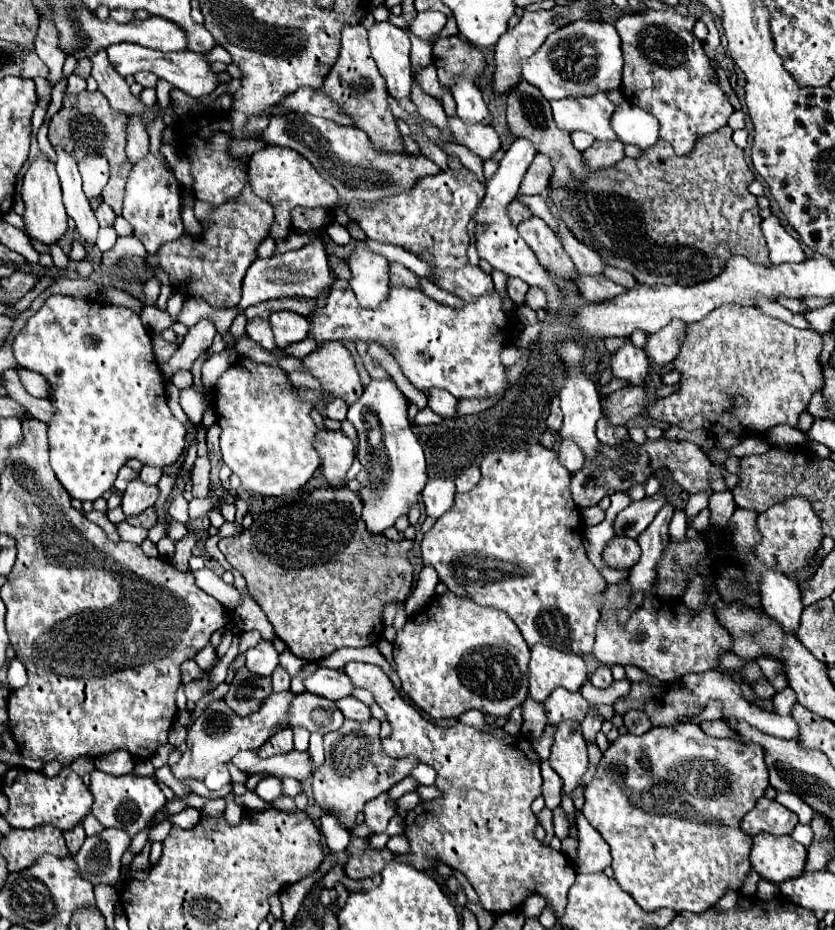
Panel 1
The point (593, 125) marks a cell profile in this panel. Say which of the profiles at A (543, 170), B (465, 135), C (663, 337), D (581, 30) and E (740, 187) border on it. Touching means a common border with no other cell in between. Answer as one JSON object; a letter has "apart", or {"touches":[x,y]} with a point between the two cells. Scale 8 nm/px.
{"A":"apart","B":"apart","C":"apart","D":{"touches":[578,96]},"E":{"touches":[555,121]}}

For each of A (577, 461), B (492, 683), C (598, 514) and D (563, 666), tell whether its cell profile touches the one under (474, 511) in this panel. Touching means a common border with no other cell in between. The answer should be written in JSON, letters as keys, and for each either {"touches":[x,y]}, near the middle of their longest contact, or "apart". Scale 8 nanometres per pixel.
{"A":{"touches":[561,463]},"B":{"touches":[496,609]},"C":{"touches":[582,518]},"D":{"touches":[551,647]}}

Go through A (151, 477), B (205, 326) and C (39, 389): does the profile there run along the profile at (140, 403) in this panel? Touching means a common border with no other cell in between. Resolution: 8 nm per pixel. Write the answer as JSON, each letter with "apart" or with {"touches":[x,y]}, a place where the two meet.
{"A":{"touches":[153,466]},"B":{"touches":[161,374]},"C":{"touches":[41,375]}}

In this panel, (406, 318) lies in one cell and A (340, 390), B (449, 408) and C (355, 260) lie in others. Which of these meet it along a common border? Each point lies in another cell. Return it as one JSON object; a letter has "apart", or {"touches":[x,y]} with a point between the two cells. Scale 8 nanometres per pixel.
{"A":{"touches":[330,340]},"B":{"touches":[444,389]},"C":{"touches":[360,303]}}

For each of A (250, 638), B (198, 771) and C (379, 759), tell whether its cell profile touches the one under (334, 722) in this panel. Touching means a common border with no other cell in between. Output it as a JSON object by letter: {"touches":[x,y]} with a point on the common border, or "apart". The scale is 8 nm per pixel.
{"A":"apart","B":{"touches":[288,710]},"C":{"touches":[335,730]}}

